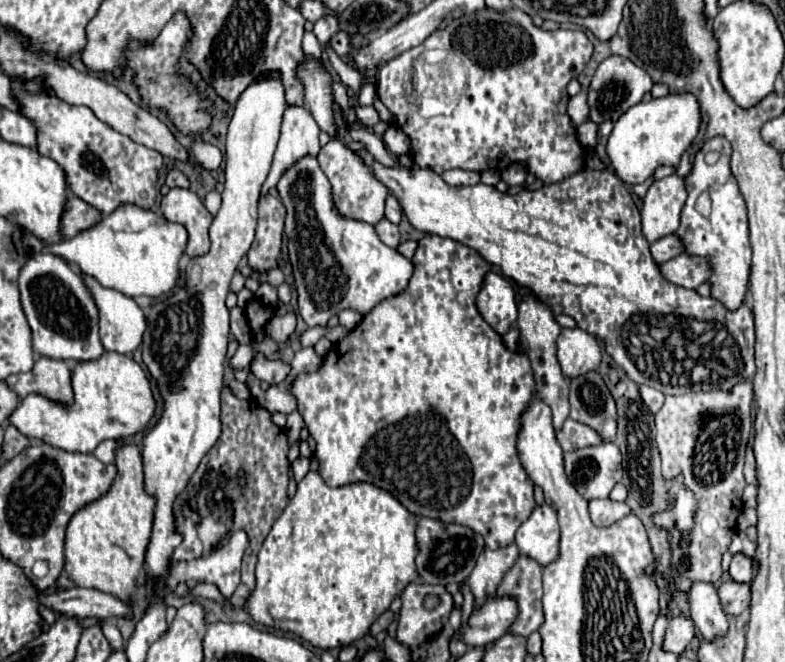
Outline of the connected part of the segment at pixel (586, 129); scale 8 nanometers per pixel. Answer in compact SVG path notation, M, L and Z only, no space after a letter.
M585 122L577 128L577 138L585 148L595 148L597 144L597 124Z

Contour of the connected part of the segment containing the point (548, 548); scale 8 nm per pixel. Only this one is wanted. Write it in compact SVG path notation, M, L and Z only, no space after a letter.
M547 504L535 506L531 516L519 526L515 542L521 554L537 560L541 566L553 562L559 554L559 526L555 510Z

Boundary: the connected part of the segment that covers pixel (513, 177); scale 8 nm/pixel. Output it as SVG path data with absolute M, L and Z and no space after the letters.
M513 164L513 166L509 166L507 170L503 170L501 178L503 178L509 186L517 186L517 184L523 184L527 176L523 176L523 166L521 166L521 164Z

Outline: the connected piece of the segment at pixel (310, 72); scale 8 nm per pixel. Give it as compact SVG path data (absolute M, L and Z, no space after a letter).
M305 56L305 64L297 72L299 80L305 86L305 106L313 114L315 122L319 124L321 130L329 134L337 134L335 130L335 114L331 110L333 106L333 96L331 96L331 76L329 72L321 66L321 62L311 60Z

